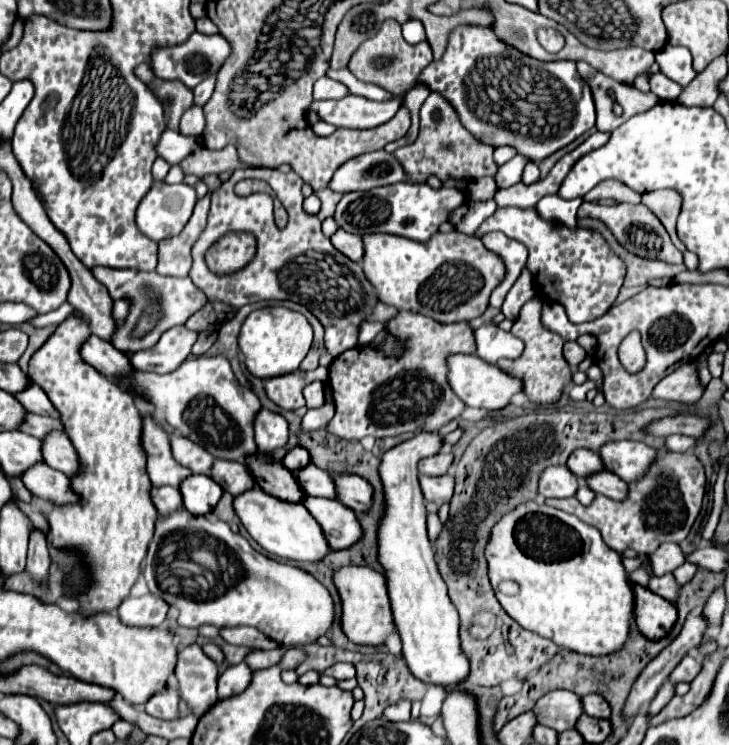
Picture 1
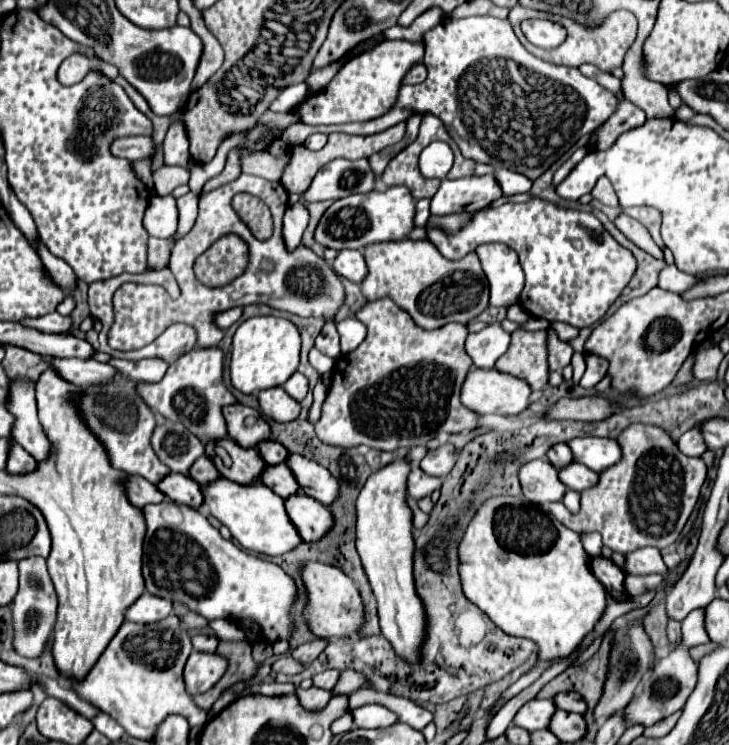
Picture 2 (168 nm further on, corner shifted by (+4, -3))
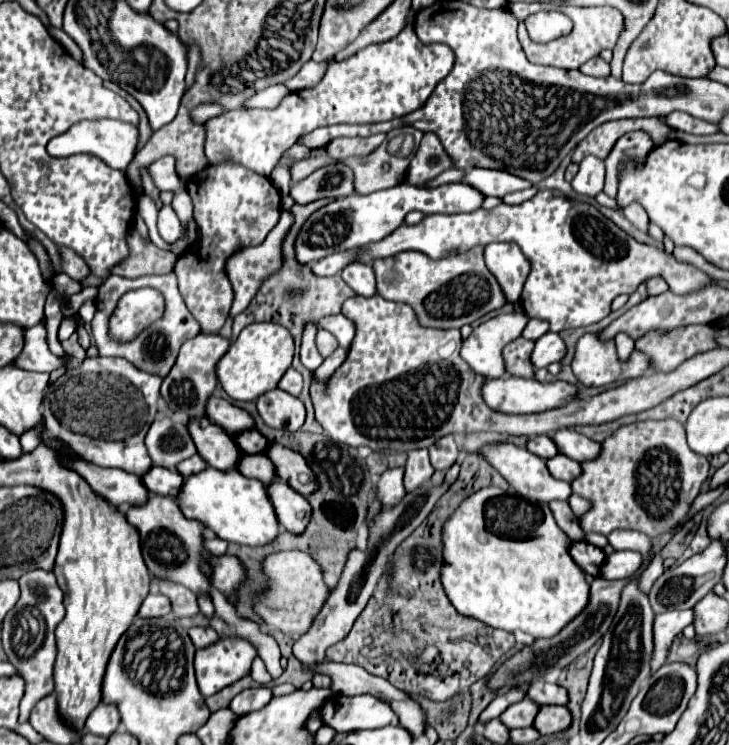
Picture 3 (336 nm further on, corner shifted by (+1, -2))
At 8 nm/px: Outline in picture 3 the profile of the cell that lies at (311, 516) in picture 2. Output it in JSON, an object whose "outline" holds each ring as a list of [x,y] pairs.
{"outline":[[[275,478],[267,486],[267,498],[271,500],[271,504],[275,508],[275,516],[277,516],[279,524],[285,530],[291,530],[293,534],[301,534],[303,526],[307,526],[307,518],[311,518],[311,506],[305,500],[305,496],[295,494],[295,490],[291,490],[291,486],[287,486],[285,482],[279,482],[279,478]]]}

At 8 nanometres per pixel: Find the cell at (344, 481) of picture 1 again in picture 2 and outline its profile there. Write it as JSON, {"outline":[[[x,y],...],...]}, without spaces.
{"outline":[[[290,455],[286,465],[292,469],[302,491],[308,497],[314,497],[316,501],[320,501],[324,505],[332,505],[334,501],[338,501],[340,483],[328,469],[324,469],[316,461],[304,459],[300,455]]]}

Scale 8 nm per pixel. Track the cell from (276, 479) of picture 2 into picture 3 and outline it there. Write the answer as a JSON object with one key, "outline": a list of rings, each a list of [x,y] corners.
{"outline":[[[243,454],[237,470],[247,478],[263,482],[265,486],[275,480],[275,468],[271,466],[269,458],[265,458],[265,454]]]}

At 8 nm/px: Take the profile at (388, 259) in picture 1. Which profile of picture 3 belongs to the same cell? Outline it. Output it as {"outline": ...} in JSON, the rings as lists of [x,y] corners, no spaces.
{"outline":[[[475,246],[467,252],[451,254],[441,260],[431,260],[419,252],[403,252],[373,262],[373,270],[377,276],[377,294],[381,294],[385,300],[409,304],[415,310],[421,326],[461,328],[507,304],[501,286],[485,266],[483,246]]]}

